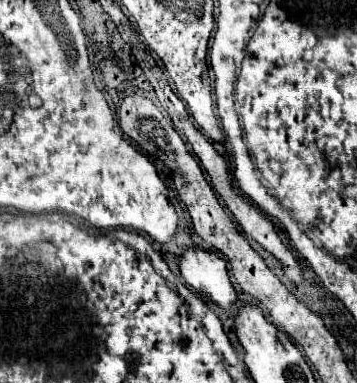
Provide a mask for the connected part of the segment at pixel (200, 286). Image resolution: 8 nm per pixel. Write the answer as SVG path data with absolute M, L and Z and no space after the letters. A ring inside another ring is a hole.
M190 247L180 255L180 273L188 287L200 297L208 297L224 311L234 309L236 291L228 279L222 257L212 251Z

